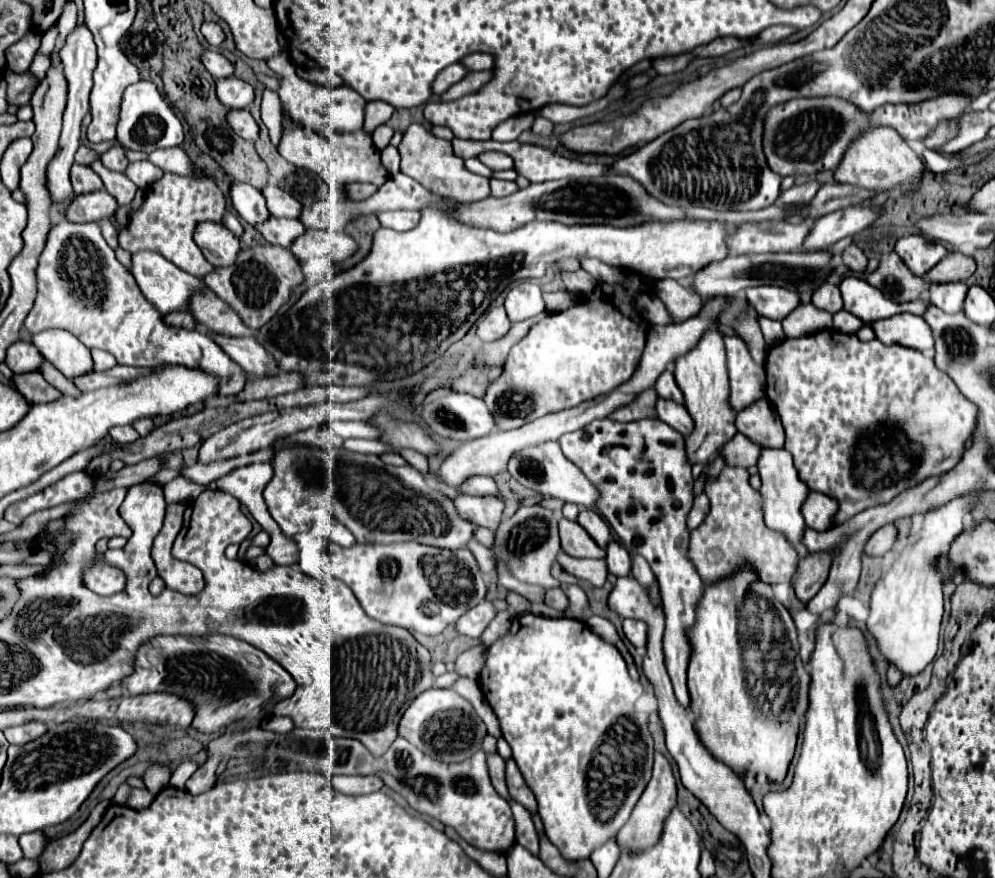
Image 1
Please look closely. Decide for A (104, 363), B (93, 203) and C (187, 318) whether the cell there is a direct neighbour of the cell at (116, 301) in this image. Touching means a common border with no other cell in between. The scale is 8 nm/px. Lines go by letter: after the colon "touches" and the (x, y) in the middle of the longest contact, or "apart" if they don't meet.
A: touches (107, 351)
B: touches (79, 222)
C: touches (177, 326)

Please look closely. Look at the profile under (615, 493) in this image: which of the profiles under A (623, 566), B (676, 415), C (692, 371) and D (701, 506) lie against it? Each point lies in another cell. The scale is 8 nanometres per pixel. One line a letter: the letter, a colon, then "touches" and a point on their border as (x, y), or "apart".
A: touches (623, 544)
B: touches (669, 425)
C: touches (684, 451)
D: touches (688, 514)

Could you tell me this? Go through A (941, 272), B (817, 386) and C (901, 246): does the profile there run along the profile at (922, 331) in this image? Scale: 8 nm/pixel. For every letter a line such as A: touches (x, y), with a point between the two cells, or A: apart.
A: apart
B: touches (901, 345)
C: apart

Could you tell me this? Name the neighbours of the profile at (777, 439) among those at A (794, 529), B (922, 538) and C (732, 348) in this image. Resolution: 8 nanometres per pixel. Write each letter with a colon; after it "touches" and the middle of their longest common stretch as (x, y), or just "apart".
A: touches (772, 447)
B: apart
C: touches (751, 403)

